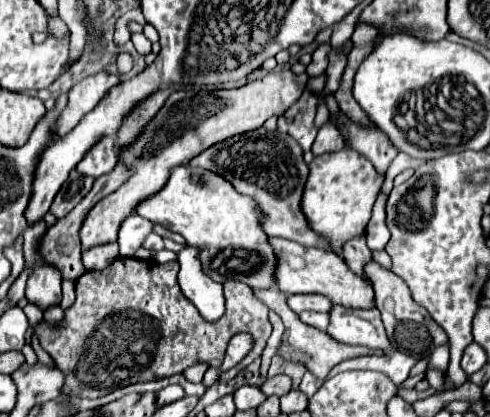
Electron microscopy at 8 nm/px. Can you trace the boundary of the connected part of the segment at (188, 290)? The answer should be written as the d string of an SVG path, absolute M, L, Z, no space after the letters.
M196 247L182 249L178 253L178 263L180 263L178 283L182 287L182 293L192 301L202 319L210 323L220 319L224 315L222 285L202 273L202 265L198 261L198 249Z

